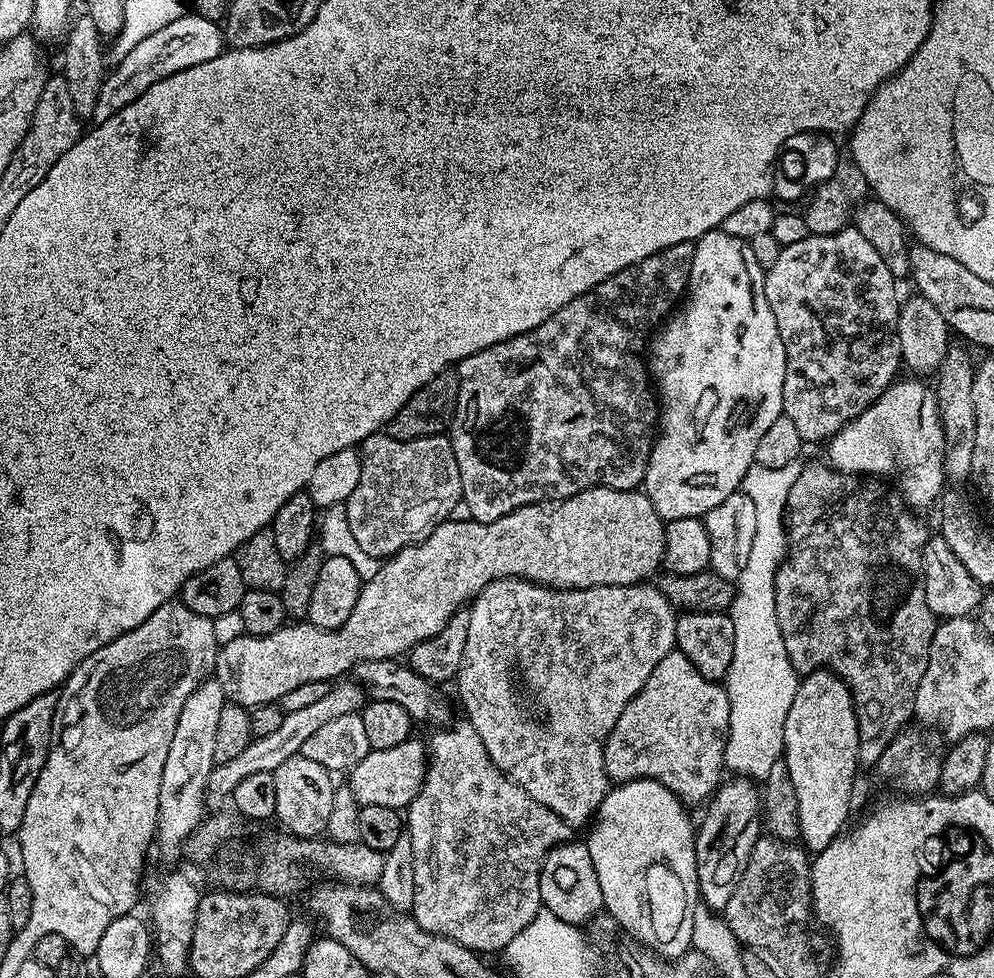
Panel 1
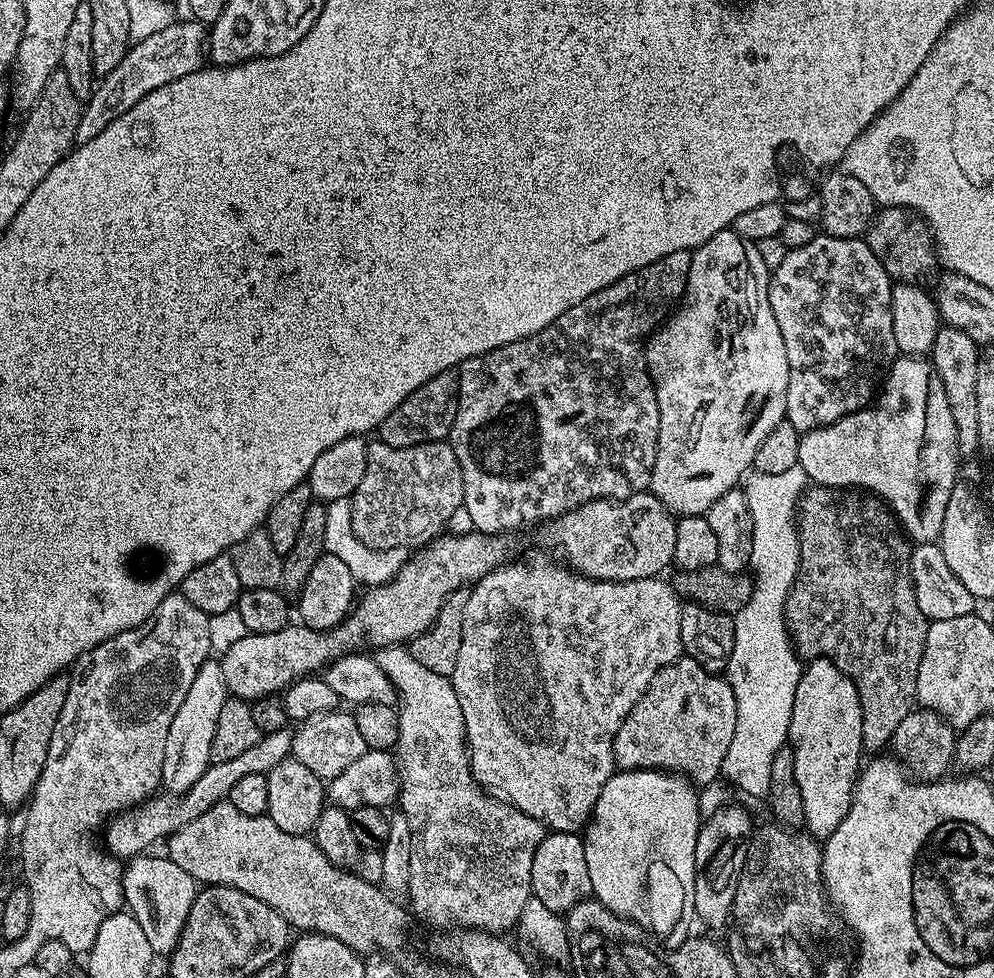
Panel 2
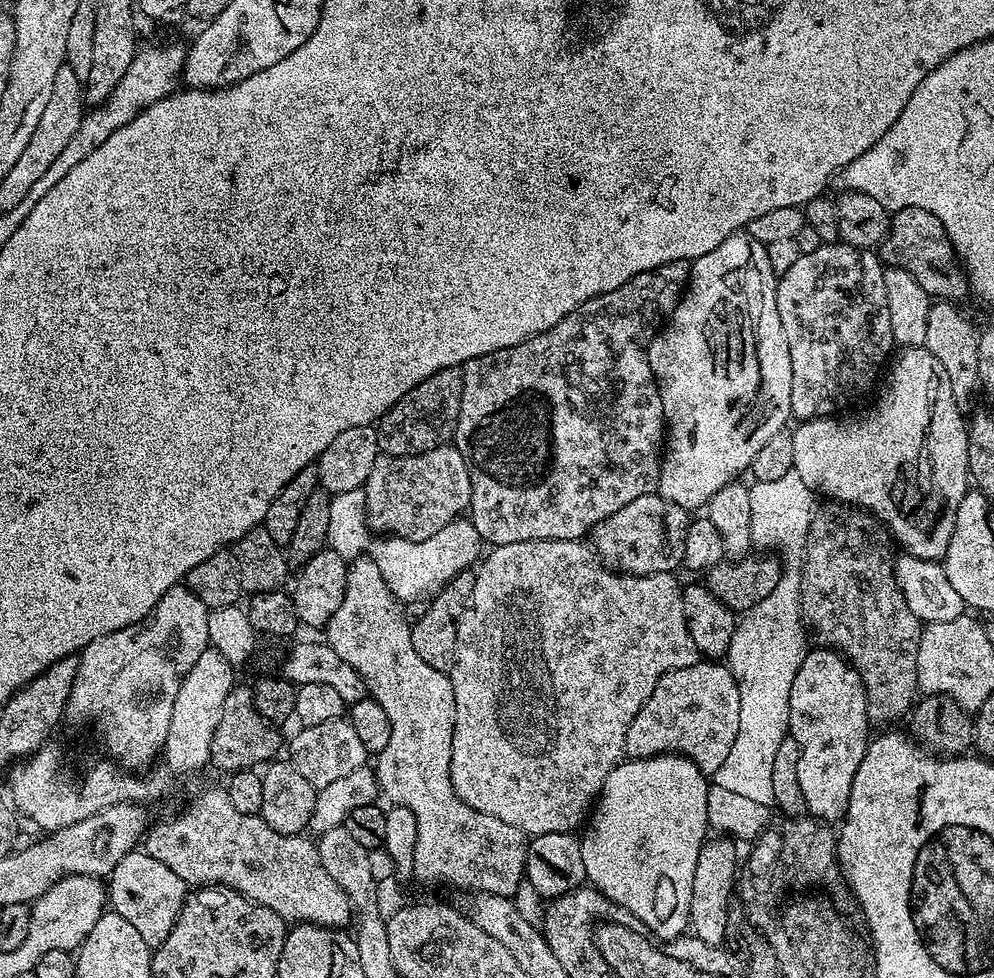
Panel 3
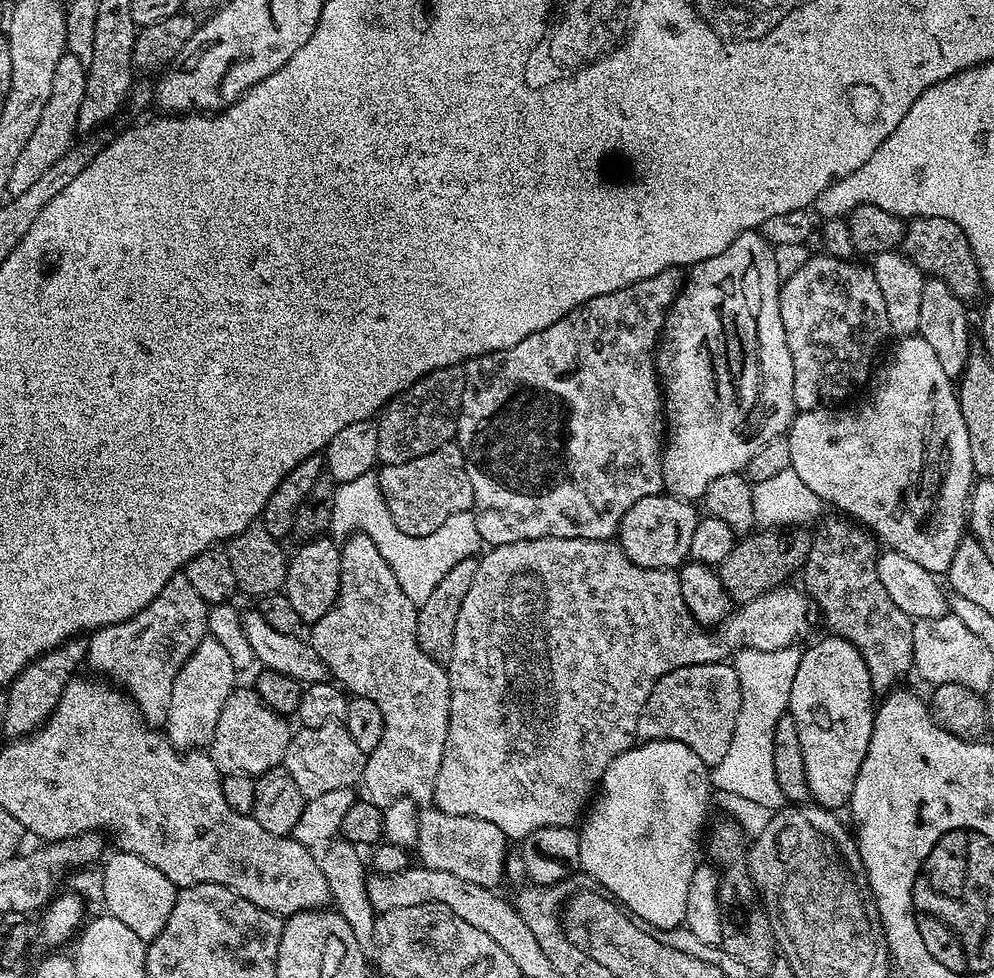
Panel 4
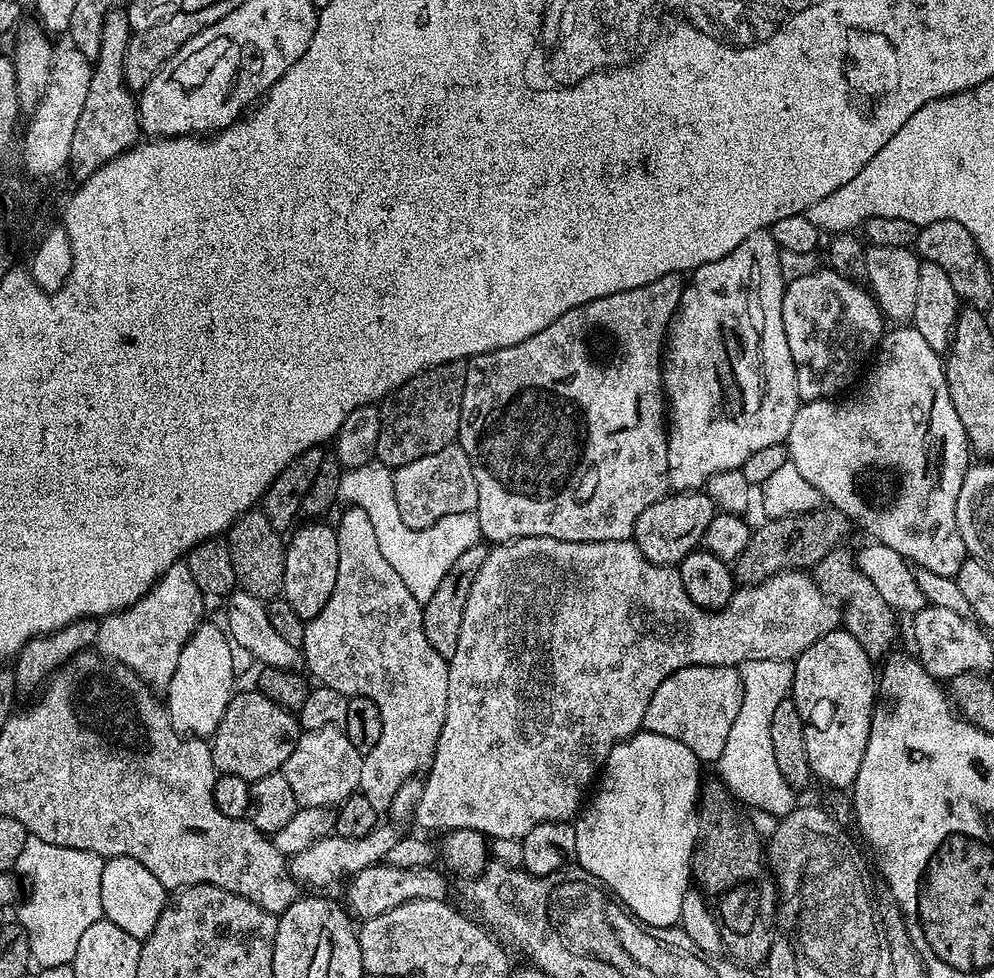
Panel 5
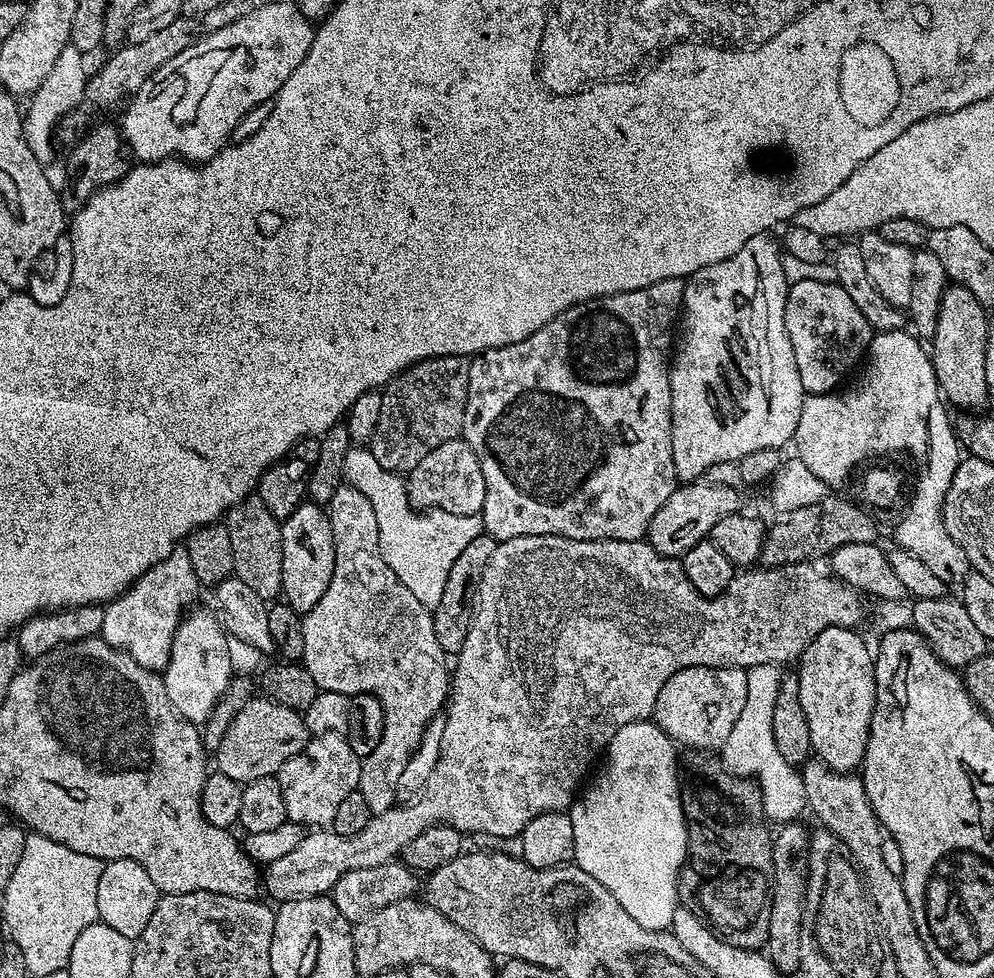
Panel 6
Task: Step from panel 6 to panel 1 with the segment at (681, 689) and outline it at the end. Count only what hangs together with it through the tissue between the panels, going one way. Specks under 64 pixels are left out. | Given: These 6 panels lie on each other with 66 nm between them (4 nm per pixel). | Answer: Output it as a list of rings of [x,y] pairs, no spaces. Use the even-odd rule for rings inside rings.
[[[673,650],[670,654],[666,654],[666,658],[662,658],[662,662],[658,662],[658,666],[654,666],[654,674],[650,674],[646,686],[630,701],[626,706],[626,710],[622,710],[618,722],[614,722],[614,730],[610,733],[608,740],[604,744],[604,769],[606,770],[609,781],[657,780],[659,784],[665,784],[684,805],[693,806],[692,804],[700,803],[700,805],[703,805],[705,801],[711,797],[712,793],[720,787],[722,777],[726,772],[724,766],[724,751],[726,750],[726,742],[728,741],[729,726],[730,698],[728,697],[727,687],[720,682],[704,680],[702,674],[698,674],[698,670],[694,670],[694,662],[690,662],[690,658],[686,658],[686,654],[682,654],[678,650]]]

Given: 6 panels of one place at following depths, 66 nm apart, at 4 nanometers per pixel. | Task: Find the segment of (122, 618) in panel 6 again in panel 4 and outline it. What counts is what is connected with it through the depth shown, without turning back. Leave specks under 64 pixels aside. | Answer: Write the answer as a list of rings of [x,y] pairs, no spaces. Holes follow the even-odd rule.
[[[183,574],[174,575],[166,586],[162,586],[158,598],[134,614],[134,618],[95,629],[88,636],[87,667],[92,667],[93,673],[126,690],[137,712],[147,723],[163,725],[168,719],[174,678],[208,631],[209,607],[202,594],[190,586]]]

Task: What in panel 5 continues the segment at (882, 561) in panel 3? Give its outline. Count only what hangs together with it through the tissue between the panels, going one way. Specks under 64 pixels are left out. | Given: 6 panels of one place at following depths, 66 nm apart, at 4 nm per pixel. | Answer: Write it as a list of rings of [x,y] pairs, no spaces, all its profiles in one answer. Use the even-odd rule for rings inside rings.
[[[837,546],[830,554],[826,554],[816,564],[814,579],[816,585],[829,598],[835,598],[837,601],[844,600],[844,604],[842,603],[843,631],[858,638],[858,646],[866,650],[866,654],[873,662],[883,661],[897,647],[896,619],[898,619],[898,613],[895,608],[888,605],[886,598],[882,598],[882,594],[878,594],[878,590],[874,590],[874,584],[862,575],[851,551],[848,553],[844,546]]]

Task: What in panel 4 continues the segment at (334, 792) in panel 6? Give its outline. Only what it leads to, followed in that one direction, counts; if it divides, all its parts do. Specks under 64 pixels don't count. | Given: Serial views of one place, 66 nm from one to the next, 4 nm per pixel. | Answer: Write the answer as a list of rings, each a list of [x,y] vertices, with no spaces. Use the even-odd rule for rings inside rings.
[[[343,723],[327,724],[317,728],[300,728],[293,735],[290,746],[284,755],[284,767],[294,778],[298,790],[305,798],[318,794],[330,794],[330,790],[352,788],[363,777],[366,754],[358,750],[354,738],[350,738]]]

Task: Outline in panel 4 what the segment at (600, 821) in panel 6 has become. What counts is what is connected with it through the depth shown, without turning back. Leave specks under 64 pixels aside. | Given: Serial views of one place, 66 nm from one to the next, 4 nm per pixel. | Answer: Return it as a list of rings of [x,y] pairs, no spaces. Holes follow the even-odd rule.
[[[645,740],[637,743],[622,754],[618,754],[618,758],[614,758],[614,762],[610,762],[610,766],[606,766],[606,774],[601,778],[598,785],[598,795],[591,801],[590,807],[578,828],[580,834],[579,867],[584,867],[581,869],[593,880],[600,883],[607,895],[626,905],[638,918],[650,922],[650,926],[655,928],[681,927],[684,924],[684,915],[686,914],[686,894],[690,890],[690,878],[698,863],[696,851],[699,848],[701,851],[702,848],[701,841],[699,844],[696,839],[699,838],[700,831],[702,831],[701,836],[705,831],[704,819],[708,816],[708,799],[711,796],[714,796],[714,789],[709,765],[704,764],[702,758],[698,758],[698,754],[694,754],[694,750],[690,746],[686,746],[677,740]]]

